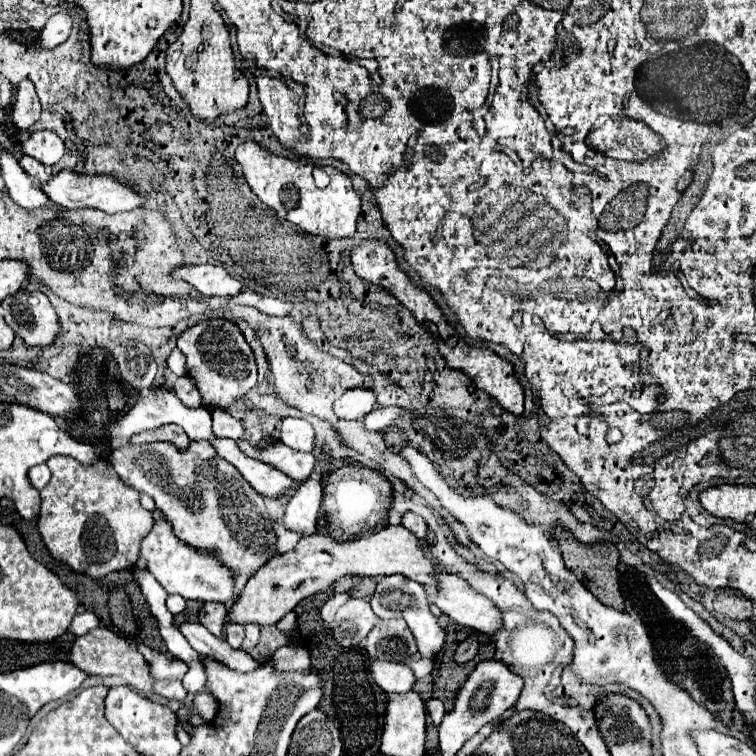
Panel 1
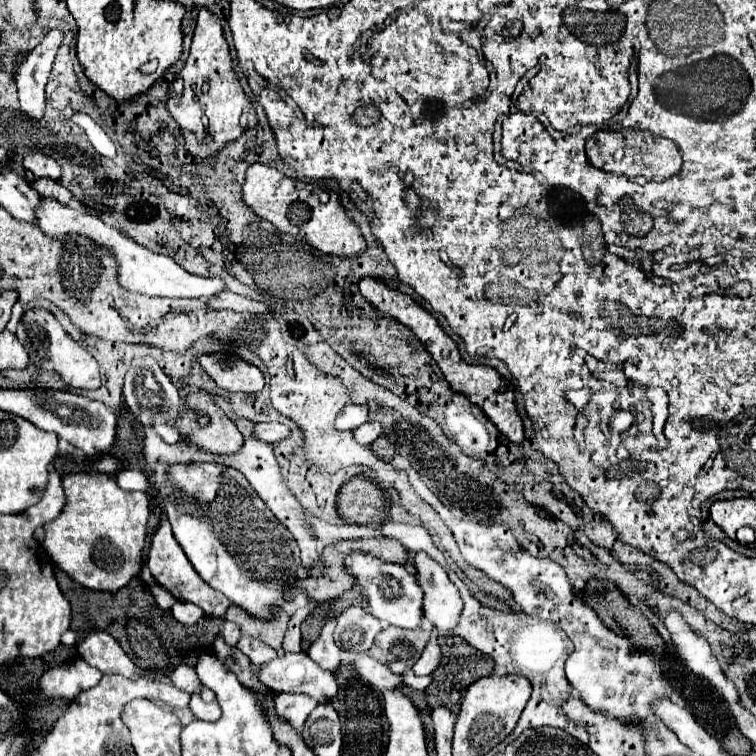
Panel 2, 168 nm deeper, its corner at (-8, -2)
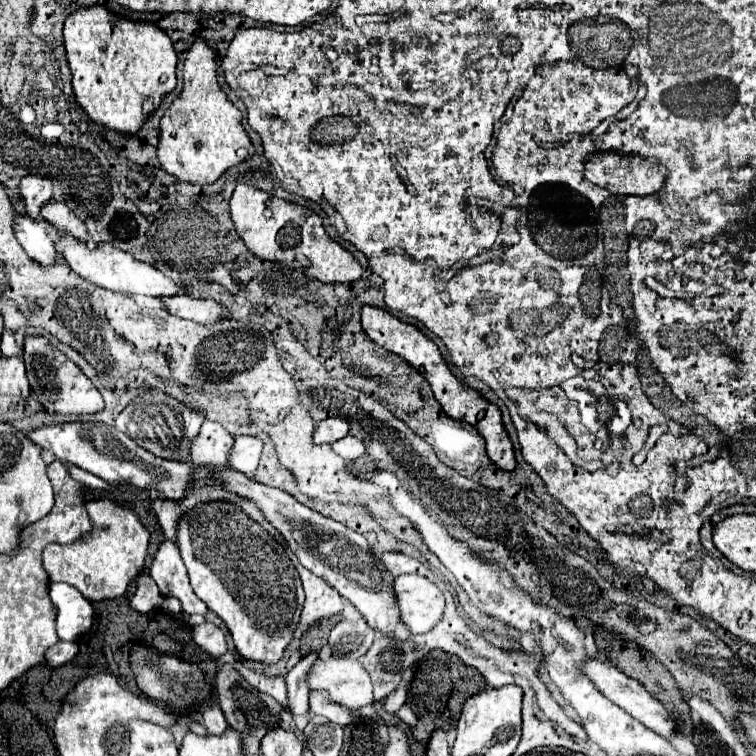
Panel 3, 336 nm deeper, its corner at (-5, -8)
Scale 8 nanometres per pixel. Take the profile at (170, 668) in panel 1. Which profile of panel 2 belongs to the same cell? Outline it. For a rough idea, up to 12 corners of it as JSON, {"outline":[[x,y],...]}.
{"outline":[[177,666],[169,678],[183,692],[197,692],[203,702],[215,694],[195,674],[191,666]]}

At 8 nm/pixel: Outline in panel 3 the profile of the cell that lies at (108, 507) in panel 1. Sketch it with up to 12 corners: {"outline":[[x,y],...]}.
{"outline":[[88,500],[92,530],[42,552],[50,582],[118,598],[150,534],[116,500]]}

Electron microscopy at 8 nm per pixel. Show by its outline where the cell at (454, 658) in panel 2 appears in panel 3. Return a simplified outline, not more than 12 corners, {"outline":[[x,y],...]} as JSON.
{"outline":[[442,650],[420,660],[410,706],[414,738],[458,722],[486,688],[476,668]]}

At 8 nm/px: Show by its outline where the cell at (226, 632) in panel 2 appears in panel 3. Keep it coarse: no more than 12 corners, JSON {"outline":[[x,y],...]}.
{"outline":[[212,622],[192,628],[194,642],[214,658],[228,650],[224,632]]}

